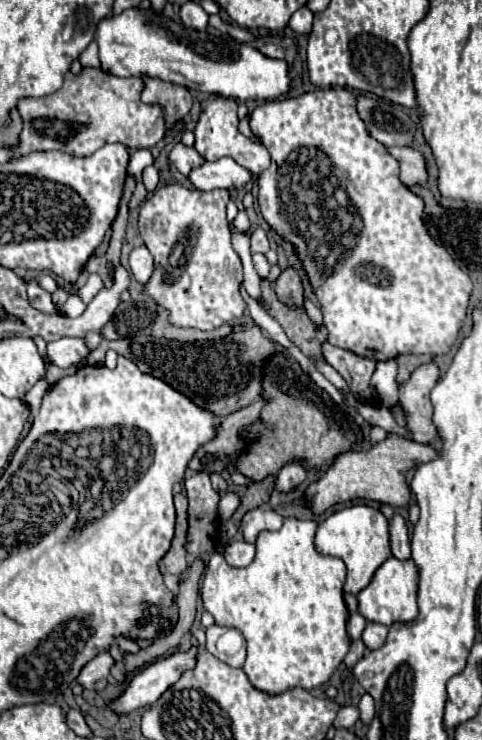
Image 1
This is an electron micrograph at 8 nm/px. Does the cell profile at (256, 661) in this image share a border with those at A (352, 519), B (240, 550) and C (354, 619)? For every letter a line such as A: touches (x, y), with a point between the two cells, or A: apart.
A: touches (331, 556)
B: touches (239, 567)
C: touches (346, 628)

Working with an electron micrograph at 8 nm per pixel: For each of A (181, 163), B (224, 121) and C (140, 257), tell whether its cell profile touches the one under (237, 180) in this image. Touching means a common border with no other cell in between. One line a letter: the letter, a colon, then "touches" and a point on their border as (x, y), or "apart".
A: touches (195, 167)
B: touches (233, 160)
C: apart

